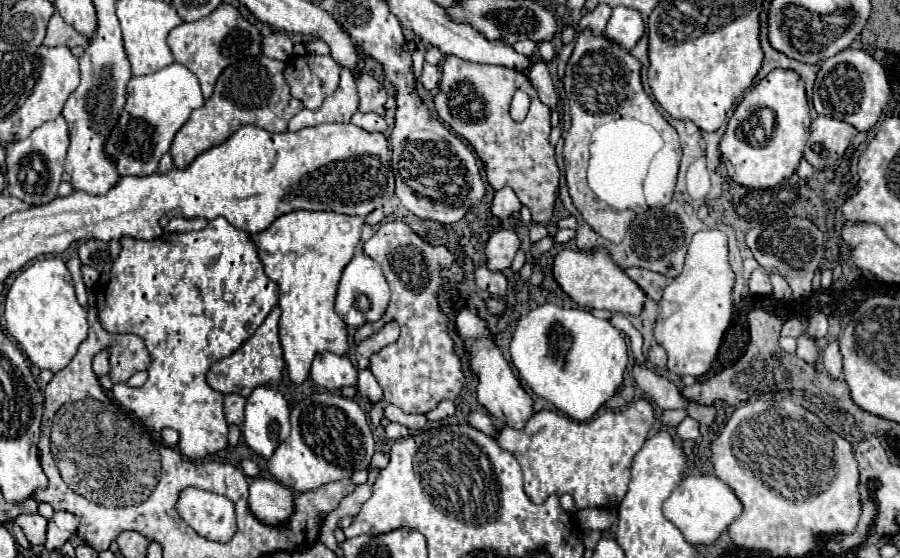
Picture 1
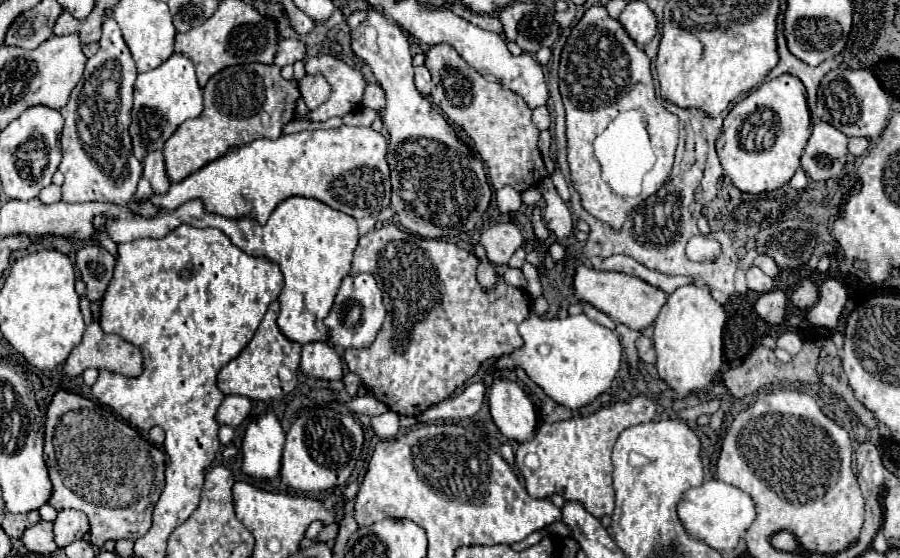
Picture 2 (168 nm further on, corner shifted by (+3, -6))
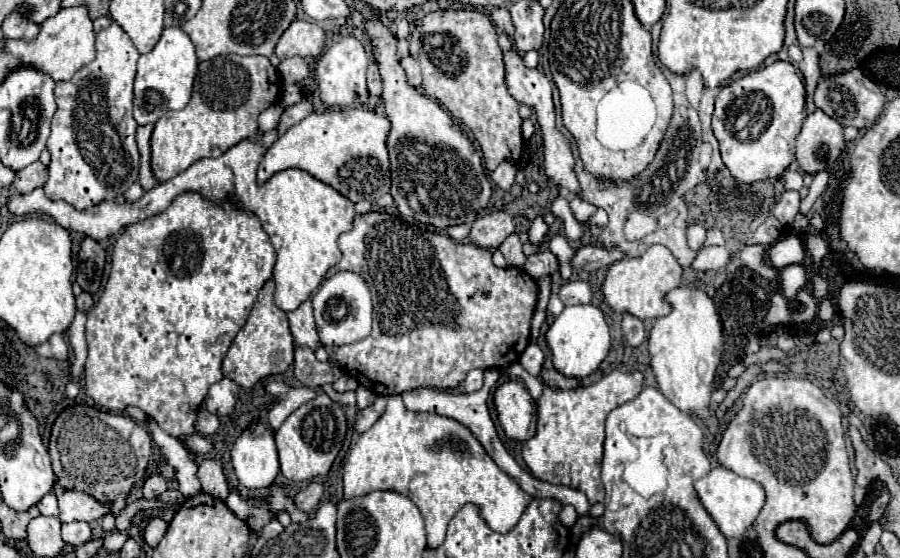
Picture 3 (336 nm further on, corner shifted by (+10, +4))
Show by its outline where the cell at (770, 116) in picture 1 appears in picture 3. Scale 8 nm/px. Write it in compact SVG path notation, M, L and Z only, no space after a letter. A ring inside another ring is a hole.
M774 62L724 86L716 98L712 130L730 174L740 184L774 180L794 162L796 136L806 118L806 90L790 62Z

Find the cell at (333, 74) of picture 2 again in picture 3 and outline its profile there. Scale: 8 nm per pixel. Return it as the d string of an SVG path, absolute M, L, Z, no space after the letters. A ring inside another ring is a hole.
M344 36L340 42L332 44L326 48L316 62L310 62L310 68L314 70L318 78L318 94L320 100L326 106L332 108L360 108L368 100L368 90L366 90L366 68L368 68L368 56L364 52L364 46L354 38L354 36Z

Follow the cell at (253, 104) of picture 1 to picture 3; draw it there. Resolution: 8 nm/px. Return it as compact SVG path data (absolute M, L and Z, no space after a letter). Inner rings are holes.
M218 56L200 62L192 100L184 110L166 112L152 132L152 172L166 182L202 158L218 158L242 140L258 136L258 116L280 94L276 68L264 56Z

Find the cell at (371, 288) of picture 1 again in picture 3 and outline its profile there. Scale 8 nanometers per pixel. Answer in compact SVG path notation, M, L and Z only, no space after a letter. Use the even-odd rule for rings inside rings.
M336 272L332 278L324 280L316 294L312 296L312 308L316 318L316 328L322 346L342 346L360 342L370 334L372 326L372 298L366 280L354 272Z

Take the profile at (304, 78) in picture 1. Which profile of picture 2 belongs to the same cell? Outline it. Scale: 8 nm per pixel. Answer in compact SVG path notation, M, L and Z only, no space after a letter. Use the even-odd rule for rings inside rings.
M305 76L301 80L301 98L305 100L307 108L315 110L319 108L327 98L329 98L329 92L331 92L331 86L327 84L327 80L323 76Z

